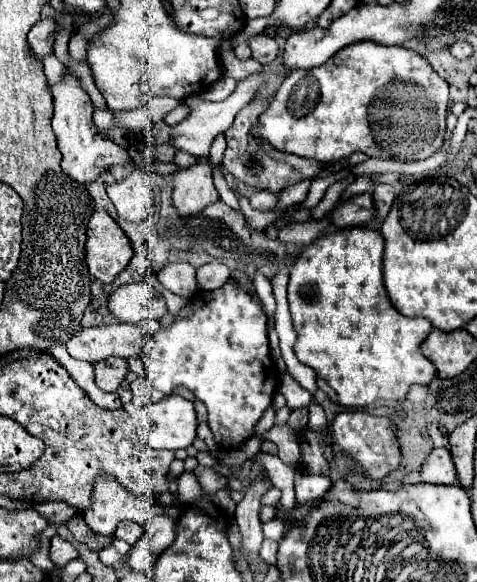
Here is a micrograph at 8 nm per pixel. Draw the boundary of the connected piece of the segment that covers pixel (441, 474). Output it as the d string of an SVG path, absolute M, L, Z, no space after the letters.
M434 448L422 464L420 480L430 484L456 484L454 462L448 448Z

